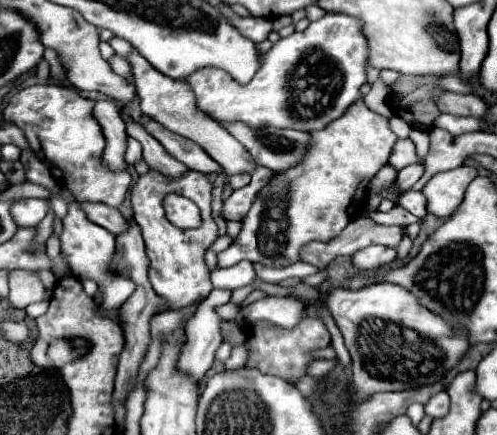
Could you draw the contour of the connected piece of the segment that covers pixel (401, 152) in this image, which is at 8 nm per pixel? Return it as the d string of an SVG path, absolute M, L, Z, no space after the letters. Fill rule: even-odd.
M398 138L394 148L392 148L392 154L390 154L390 160L388 160L390 166L394 166L396 170L402 170L410 164L422 164L422 158L416 154L416 146L410 138Z

